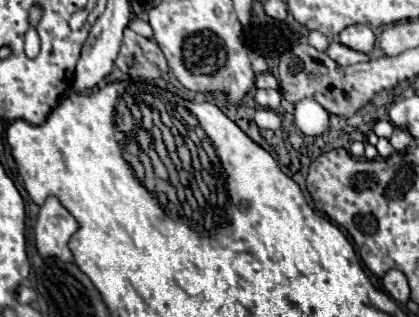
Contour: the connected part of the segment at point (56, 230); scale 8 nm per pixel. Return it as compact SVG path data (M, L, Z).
M48 196L48 200L40 206L38 222L36 222L36 248L42 256L54 256L62 262L72 262L72 250L68 248L68 240L78 232L76 218L56 200L56 196Z

